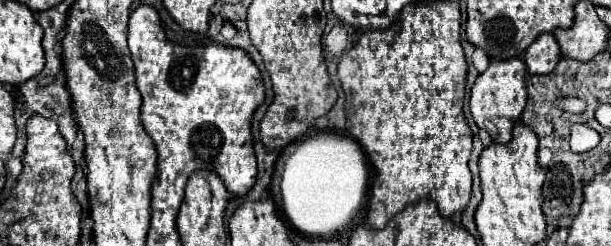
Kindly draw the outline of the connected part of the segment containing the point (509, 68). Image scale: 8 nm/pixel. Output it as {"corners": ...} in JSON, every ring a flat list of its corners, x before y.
{"corners":[[519,58,493,60,489,68,477,76,471,88,469,108,471,108,473,120,480,129,487,131,498,143,505,144,511,140,511,128,515,122,519,122,521,112,525,108,525,102,527,102,525,74,527,74,527,66]]}

